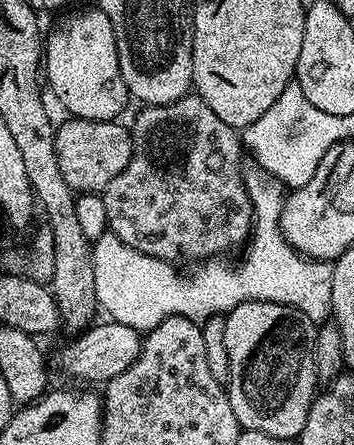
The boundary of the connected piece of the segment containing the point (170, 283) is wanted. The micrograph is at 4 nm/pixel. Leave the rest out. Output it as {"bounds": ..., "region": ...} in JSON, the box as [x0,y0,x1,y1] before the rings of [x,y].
{"bounds":[91,166,332,334],"region":[[[255,166],[245,167],[244,173],[244,185],[246,186],[246,194],[250,198],[252,203],[252,235],[247,241],[246,249],[248,248],[248,257],[245,258],[241,264],[227,264],[227,259],[224,258],[209,258],[196,268],[192,272],[192,277],[180,276],[181,269],[175,264],[168,264],[164,260],[159,260],[153,256],[147,256],[142,254],[138,250],[134,250],[130,246],[126,246],[126,242],[122,242],[122,238],[113,236],[111,234],[105,234],[97,238],[97,240],[91,241],[92,245],[92,261],[94,262],[94,294],[96,295],[97,305],[101,309],[104,308],[108,311],[107,319],[109,321],[121,324],[122,326],[130,326],[135,332],[141,334],[147,334],[152,331],[153,328],[157,328],[161,322],[171,316],[181,316],[187,320],[194,320],[197,322],[203,322],[210,316],[219,316],[221,314],[227,314],[231,312],[234,306],[238,306],[242,302],[250,302],[251,300],[261,300],[262,302],[274,302],[275,304],[285,304],[291,308],[297,308],[302,314],[306,314],[306,318],[310,318],[312,323],[319,326],[325,323],[332,315],[332,264],[326,260],[309,260],[306,256],[301,256],[293,250],[286,242],[286,238],[280,233],[280,212],[284,208],[284,202],[286,199],[286,189],[278,178],[274,178],[274,174],[270,174],[266,170]]]}

